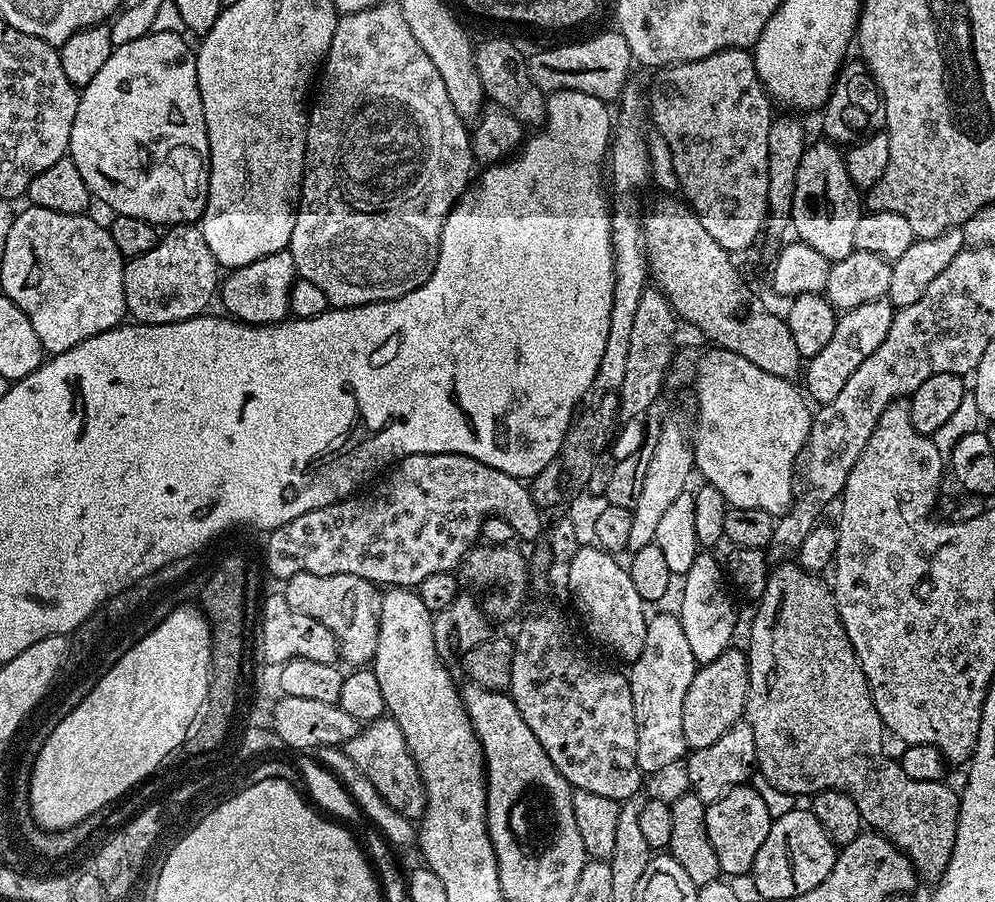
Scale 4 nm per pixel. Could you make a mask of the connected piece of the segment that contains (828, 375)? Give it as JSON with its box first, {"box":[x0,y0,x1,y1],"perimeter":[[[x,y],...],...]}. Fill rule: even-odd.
{"box":[802,298,893,405],"perimeter":[[[886,298],[866,302],[839,313],[830,342],[826,342],[826,347],[818,350],[818,354],[807,361],[802,372],[803,387],[813,401],[816,399],[817,405],[834,402],[842,386],[846,386],[846,378],[850,378],[850,374],[854,374],[854,370],[858,370],[858,366],[862,366],[862,362],[866,362],[866,358],[878,350],[878,346],[882,346],[882,338],[890,334],[893,315],[893,306]]]}

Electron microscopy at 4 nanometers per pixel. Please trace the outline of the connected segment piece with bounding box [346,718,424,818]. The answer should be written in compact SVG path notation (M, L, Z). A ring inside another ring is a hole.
M381 718L365 723L360 733L346 745L348 756L374 782L374 790L382 794L382 798L394 810L409 818L419 818L424 814L424 783L420 777L420 767L415 760L406 742L402 738L402 730L391 718Z

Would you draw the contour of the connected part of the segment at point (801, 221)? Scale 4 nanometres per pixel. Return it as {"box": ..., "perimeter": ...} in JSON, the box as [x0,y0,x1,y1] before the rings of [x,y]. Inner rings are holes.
{"box":[790,142,862,262],"perimeter":[[[831,142],[823,143],[809,143],[802,154],[794,186],[790,228],[791,231],[796,231],[794,236],[797,241],[813,247],[827,260],[835,262],[856,251],[854,230],[862,214],[862,196],[850,182],[844,152]]]}

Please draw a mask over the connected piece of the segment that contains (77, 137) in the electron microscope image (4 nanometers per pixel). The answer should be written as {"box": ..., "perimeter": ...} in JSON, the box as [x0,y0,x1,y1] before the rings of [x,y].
{"box":[68,32,210,226],"perimeter":[[[148,32],[142,38],[126,45],[113,47],[110,58],[106,58],[106,66],[98,70],[94,82],[90,82],[80,92],[78,114],[74,114],[74,126],[70,130],[68,155],[74,166],[78,166],[78,174],[82,174],[82,182],[86,182],[89,193],[96,196],[117,216],[142,218],[157,226],[173,224],[194,224],[204,215],[204,207],[208,201],[208,170],[210,168],[210,146],[206,130],[206,114],[202,110],[202,94],[198,90],[198,74],[196,73],[196,53],[193,45],[184,41],[185,37],[178,33]]]}

